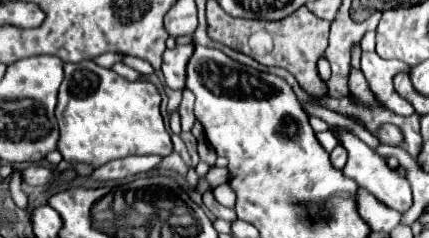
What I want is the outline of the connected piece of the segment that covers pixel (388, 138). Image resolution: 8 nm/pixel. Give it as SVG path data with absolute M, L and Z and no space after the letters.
M385 123L377 129L377 139L381 145L401 145L405 141L401 129L397 125L391 125L391 123Z

